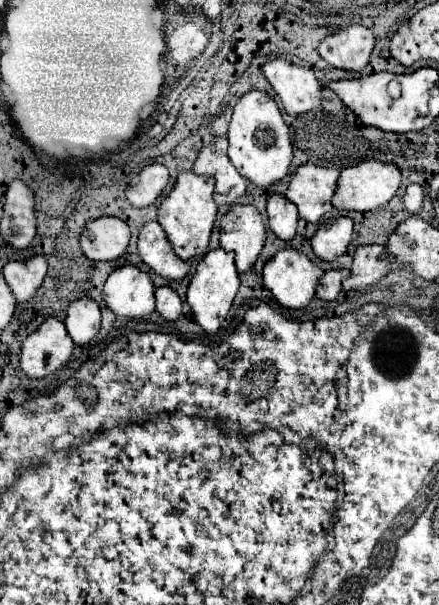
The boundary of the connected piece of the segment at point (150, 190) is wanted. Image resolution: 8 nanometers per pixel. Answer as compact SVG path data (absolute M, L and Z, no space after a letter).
M160 163L144 167L126 187L126 197L134 207L148 207L156 203L168 185L168 169Z

